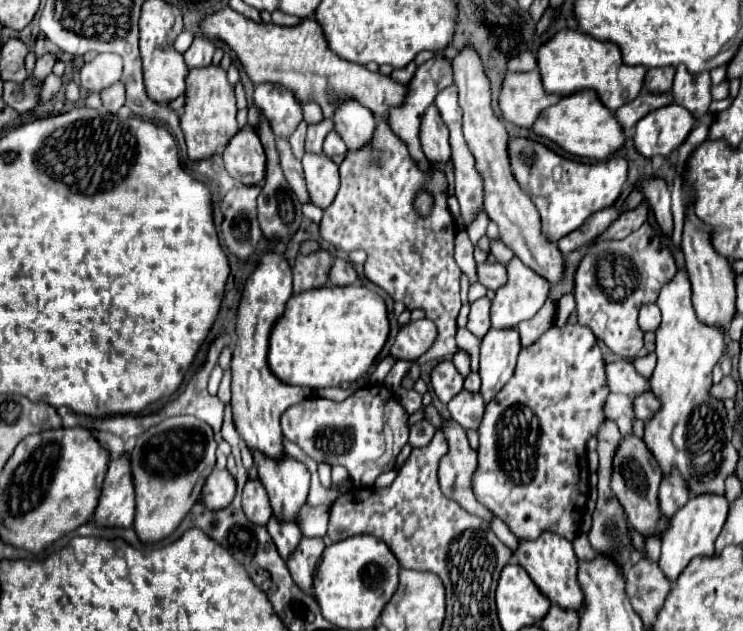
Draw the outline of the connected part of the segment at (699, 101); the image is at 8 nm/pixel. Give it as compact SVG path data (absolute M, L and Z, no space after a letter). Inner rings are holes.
M678 66L674 86L672 86L674 102L688 108L696 118L700 118L708 112L708 106L712 102L710 86L712 82L708 72L690 74L686 66Z

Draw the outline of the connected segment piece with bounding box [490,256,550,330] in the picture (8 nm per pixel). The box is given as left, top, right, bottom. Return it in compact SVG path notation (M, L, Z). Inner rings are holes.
M516 256L508 262L506 270L508 270L508 282L506 282L506 286L502 286L502 290L496 290L496 298L492 300L492 308L490 308L492 328L496 328L496 330L512 330L522 320L532 318L542 308L542 304L546 302L546 294L550 290L548 280L538 276L528 266L524 266L520 262L520 258L516 258Z

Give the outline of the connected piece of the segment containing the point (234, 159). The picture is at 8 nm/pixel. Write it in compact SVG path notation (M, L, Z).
M246 124L226 146L224 166L228 174L246 186L260 184L266 174L266 156L258 134Z

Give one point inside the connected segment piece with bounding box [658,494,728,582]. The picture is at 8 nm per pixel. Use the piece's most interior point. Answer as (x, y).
(692, 531)

